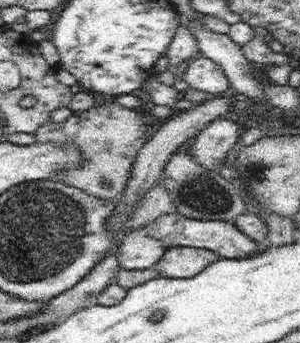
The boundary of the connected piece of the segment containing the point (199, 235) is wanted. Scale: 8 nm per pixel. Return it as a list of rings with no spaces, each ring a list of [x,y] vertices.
[[[175,211],[163,214],[154,222],[131,230],[125,235],[120,243],[119,265],[126,270],[153,268],[163,254],[175,246],[210,249],[220,257],[229,259],[243,259],[262,250],[261,245],[252,237],[247,237],[233,221],[191,219]]]

